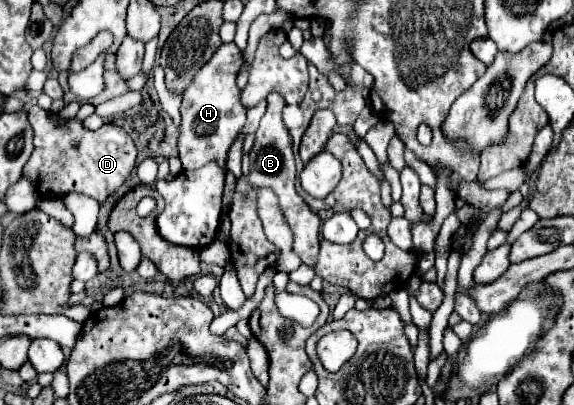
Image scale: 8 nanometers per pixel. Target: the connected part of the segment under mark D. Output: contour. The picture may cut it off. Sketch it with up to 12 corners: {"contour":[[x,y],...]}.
{"contour":[[37,105],[22,176],[40,196],[104,204],[130,176],[124,128]]}

